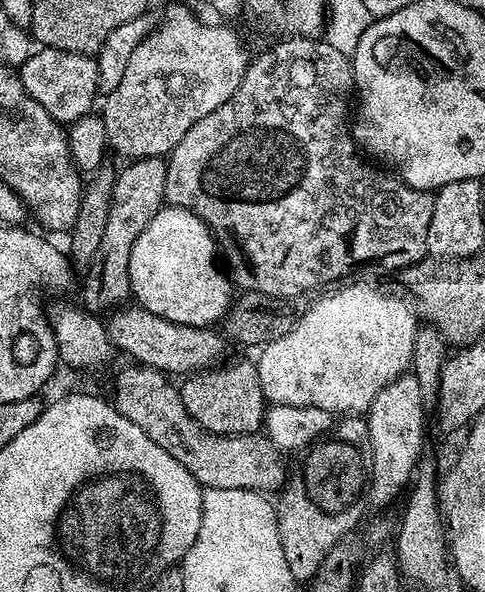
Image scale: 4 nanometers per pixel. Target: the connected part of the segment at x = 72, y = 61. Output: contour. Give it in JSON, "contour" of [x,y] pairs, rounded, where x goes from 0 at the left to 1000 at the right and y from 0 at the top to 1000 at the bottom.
{"contour":[[[80,79],[54,106],[37,111],[35,122],[39,139],[60,162],[76,167],[76,174],[85,174],[85,181],[93,181],[93,188],[101,188],[101,194],[109,194],[109,201],[124,208],[157,204],[190,189],[196,157],[206,155],[200,101],[175,90]]]}

